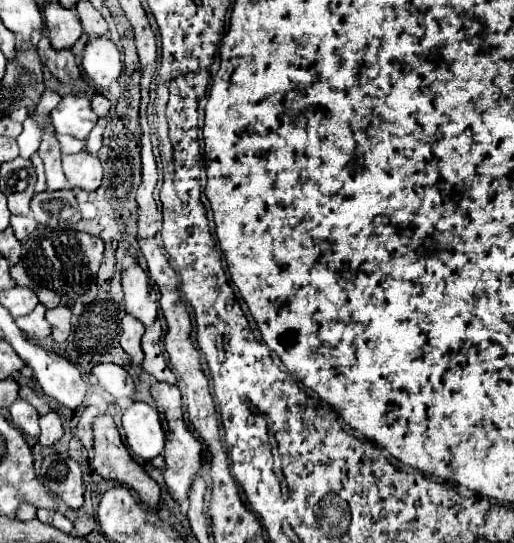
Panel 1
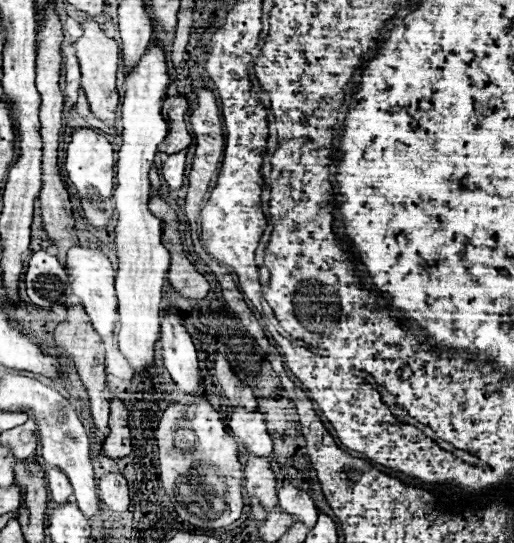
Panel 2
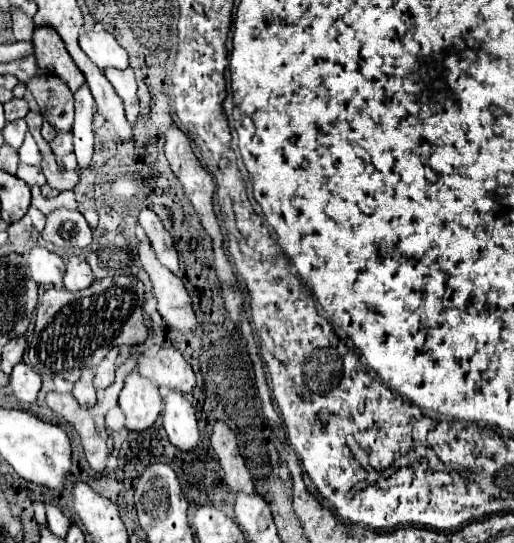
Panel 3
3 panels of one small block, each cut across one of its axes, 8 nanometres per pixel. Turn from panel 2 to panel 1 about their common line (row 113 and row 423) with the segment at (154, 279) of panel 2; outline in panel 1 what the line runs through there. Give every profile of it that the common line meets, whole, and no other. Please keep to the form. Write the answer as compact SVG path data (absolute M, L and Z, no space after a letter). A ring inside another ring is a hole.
M134 402L122 414L122 426L126 432L126 444L134 456L142 460L152 460L162 454L164 430L156 408L144 402Z

